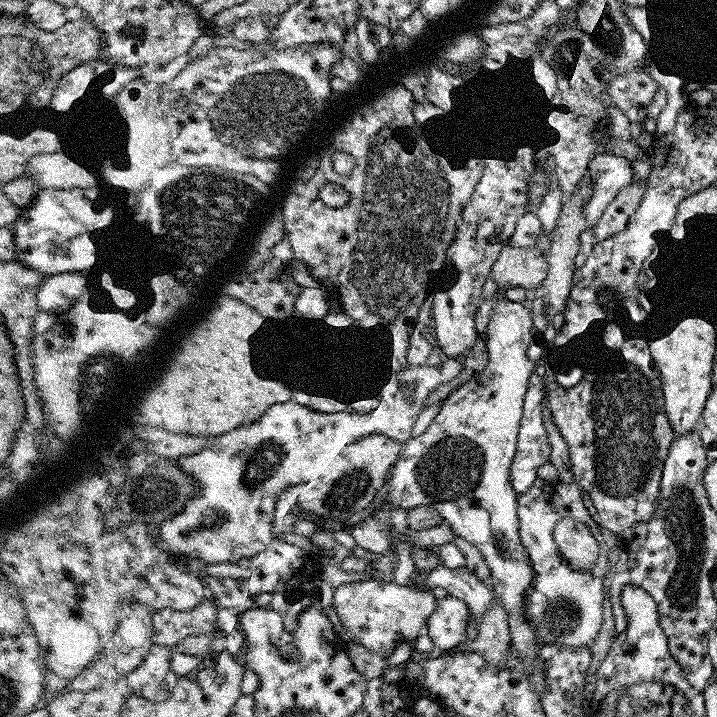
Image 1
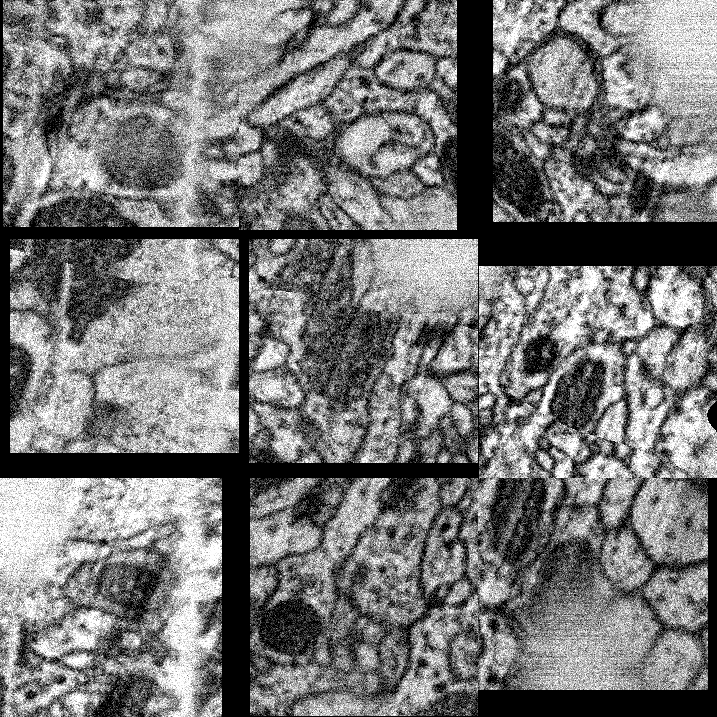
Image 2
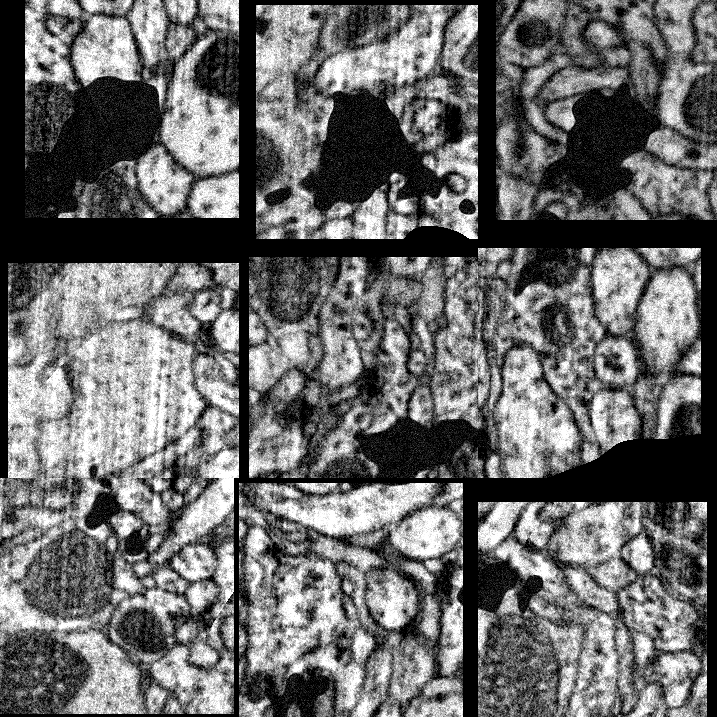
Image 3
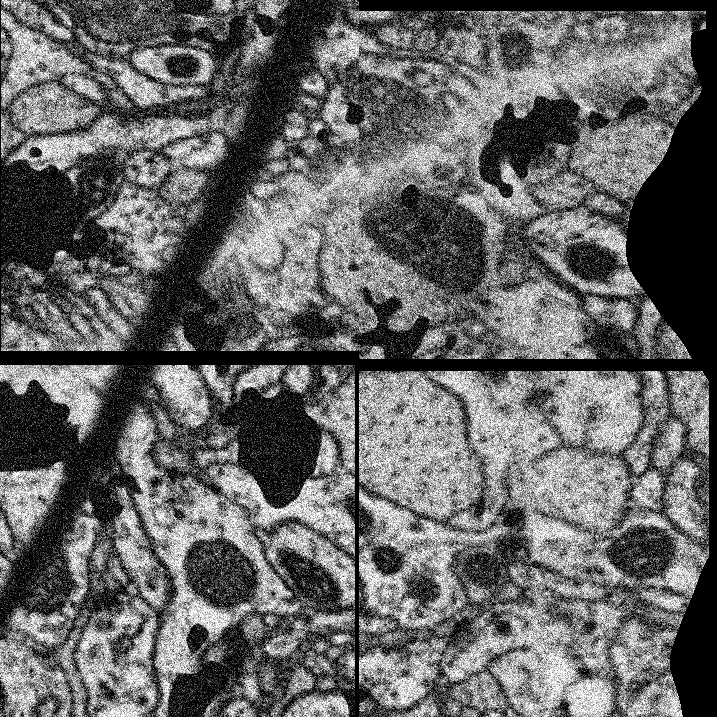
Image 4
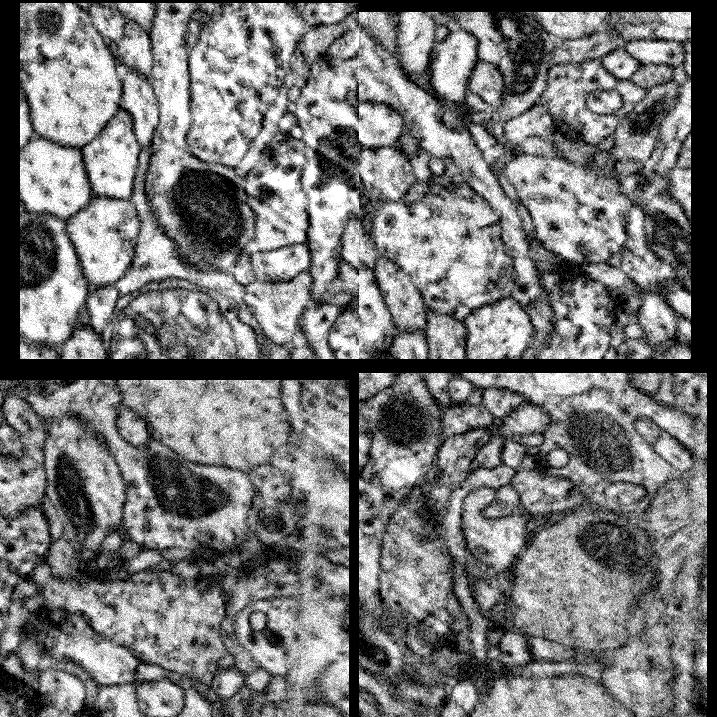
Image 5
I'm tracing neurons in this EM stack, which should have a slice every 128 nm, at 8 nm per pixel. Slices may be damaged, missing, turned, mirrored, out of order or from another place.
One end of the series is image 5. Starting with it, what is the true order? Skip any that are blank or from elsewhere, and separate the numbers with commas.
5, 4, 1, 3, 2

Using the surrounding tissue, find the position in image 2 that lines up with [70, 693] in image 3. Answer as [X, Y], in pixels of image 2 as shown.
[123, 247]

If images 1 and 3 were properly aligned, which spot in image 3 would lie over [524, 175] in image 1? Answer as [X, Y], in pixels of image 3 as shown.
[611, 677]

